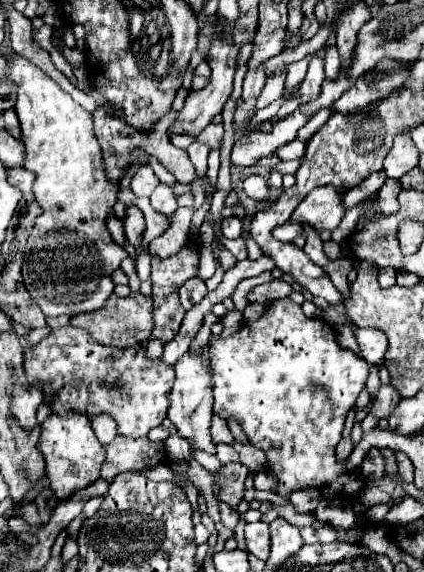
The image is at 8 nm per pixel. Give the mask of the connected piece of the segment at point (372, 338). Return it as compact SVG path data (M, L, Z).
M348 321L348 327L352 329L352 333L354 333L356 341L358 341L360 357L366 359L372 365L382 363L384 353L386 353L386 347L388 347L386 335L382 331L378 331L378 329L360 329L360 327L356 327L350 321Z

